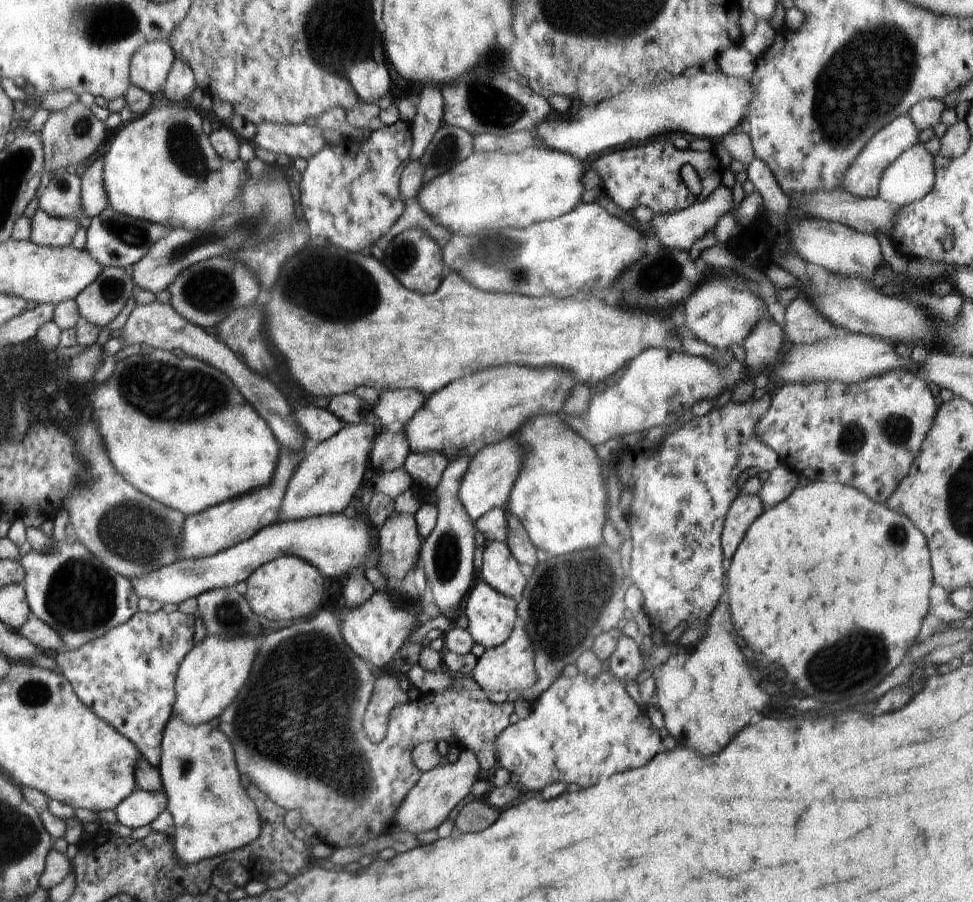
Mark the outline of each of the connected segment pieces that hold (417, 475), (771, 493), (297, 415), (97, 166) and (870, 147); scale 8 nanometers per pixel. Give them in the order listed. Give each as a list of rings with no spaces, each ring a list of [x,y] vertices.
[[[409,452],[403,468],[419,485],[434,490],[440,484],[442,472],[448,463],[448,458],[442,453],[422,452],[422,454],[416,454],[416,452]]]
[[[779,464],[769,473],[768,480],[762,482],[762,488],[757,494],[762,500],[764,509],[772,508],[786,500],[799,487],[798,484],[800,482],[800,475],[784,465]]]
[[[313,405],[295,410],[292,416],[300,432],[311,445],[332,438],[345,425],[328,409],[320,409]]]
[[[97,158],[93,164],[82,174],[82,196],[84,214],[90,218],[98,216],[103,210],[110,207],[109,192],[104,184],[104,158]]]
[[[909,114],[899,116],[881,128],[870,140],[868,144],[862,148],[862,152],[858,154],[858,158],[850,164],[848,172],[844,174],[842,178],[842,189],[858,198],[872,198],[878,194],[880,178],[882,178],[882,172],[906,150],[910,150],[912,146],[920,143],[920,131],[914,126],[914,120],[912,120]]]

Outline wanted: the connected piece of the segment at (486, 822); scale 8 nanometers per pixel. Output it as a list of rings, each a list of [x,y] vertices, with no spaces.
[[[472,800],[466,804],[455,821],[456,833],[472,833],[492,826],[498,820],[499,812],[493,806],[484,804],[482,800]]]

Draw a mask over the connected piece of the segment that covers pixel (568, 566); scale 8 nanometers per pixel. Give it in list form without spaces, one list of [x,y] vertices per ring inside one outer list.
[[[604,542],[594,552],[576,551],[549,558],[534,567],[532,577],[516,605],[516,627],[524,628],[532,640],[538,674],[538,682],[530,690],[520,693],[524,694],[524,698],[535,700],[562,675],[568,664],[575,663],[592,648],[598,634],[616,628],[618,622],[628,616],[624,594],[629,581],[622,568],[620,548],[614,550]]]

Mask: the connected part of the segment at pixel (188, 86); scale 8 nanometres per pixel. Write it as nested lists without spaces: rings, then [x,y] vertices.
[[[176,58],[162,88],[166,98],[185,104],[192,96],[194,88],[196,88],[196,84],[192,69],[182,58]]]

